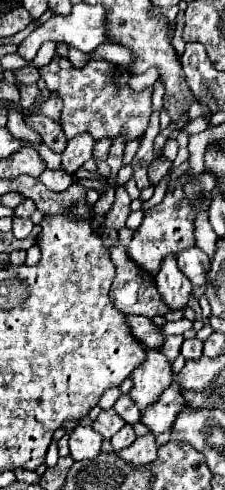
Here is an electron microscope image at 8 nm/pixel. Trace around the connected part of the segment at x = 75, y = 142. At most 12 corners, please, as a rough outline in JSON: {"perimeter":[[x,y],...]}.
{"perimeter":[[73,137],[61,155],[61,169],[75,173],[93,157],[95,139]]}

